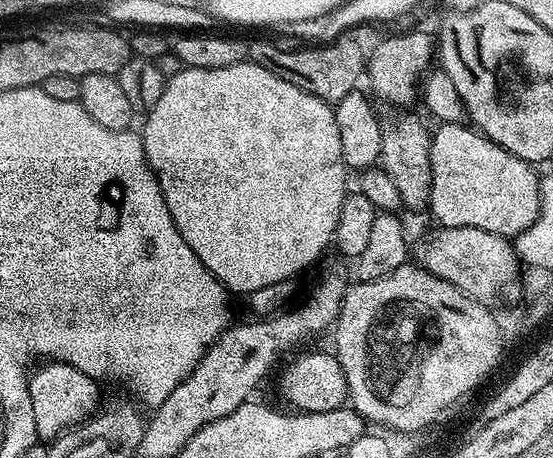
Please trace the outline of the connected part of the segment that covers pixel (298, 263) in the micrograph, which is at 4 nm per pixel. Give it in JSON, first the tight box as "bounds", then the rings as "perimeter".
{"bounds":[142,60,346,296],"perimeter":[[[245,60],[230,64],[230,68],[186,68],[178,72],[178,76],[165,81],[162,96],[158,96],[158,104],[154,104],[147,111],[145,118],[148,119],[144,122],[142,137],[146,160],[162,188],[166,208],[170,208],[170,216],[182,240],[190,244],[198,260],[202,260],[204,267],[224,285],[225,290],[233,295],[247,296],[258,292],[258,288],[270,288],[270,284],[278,284],[278,280],[295,279],[299,270],[306,269],[311,262],[319,263],[325,253],[323,250],[333,245],[338,212],[342,212],[346,193],[346,167],[342,156],[342,140],[338,140],[336,111],[329,103],[302,88],[294,88],[294,84],[274,76],[274,72],[254,64],[251,60]]]}

